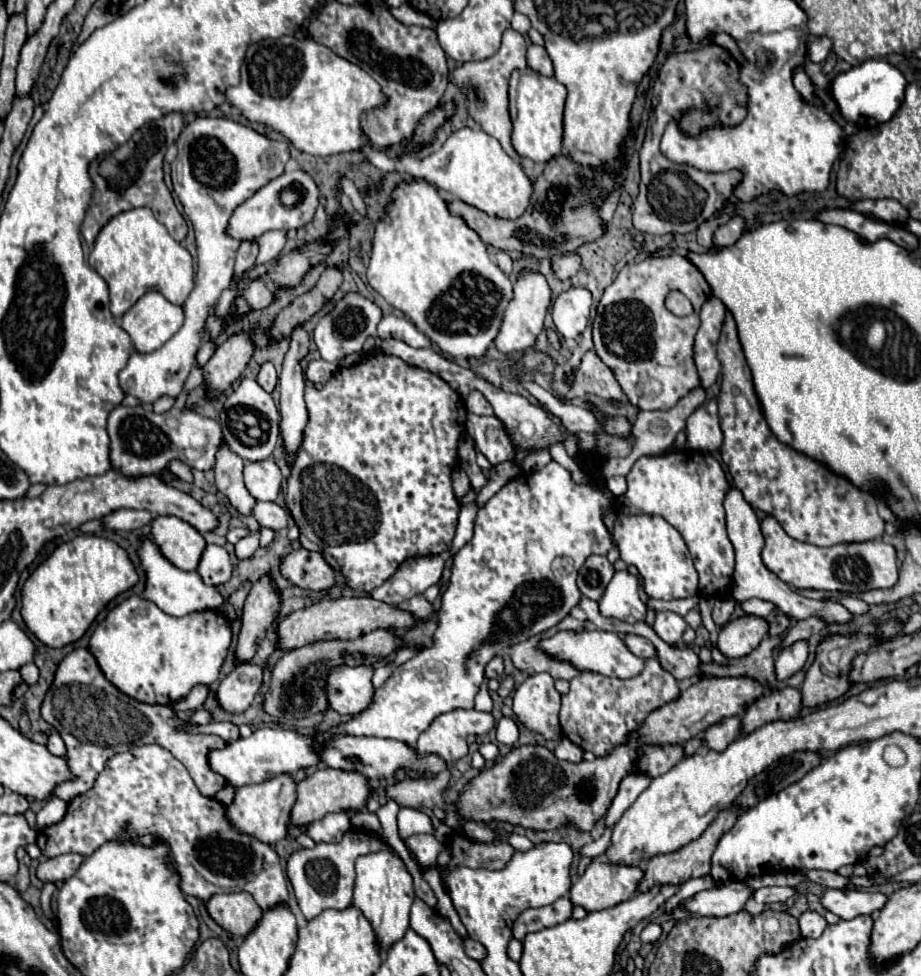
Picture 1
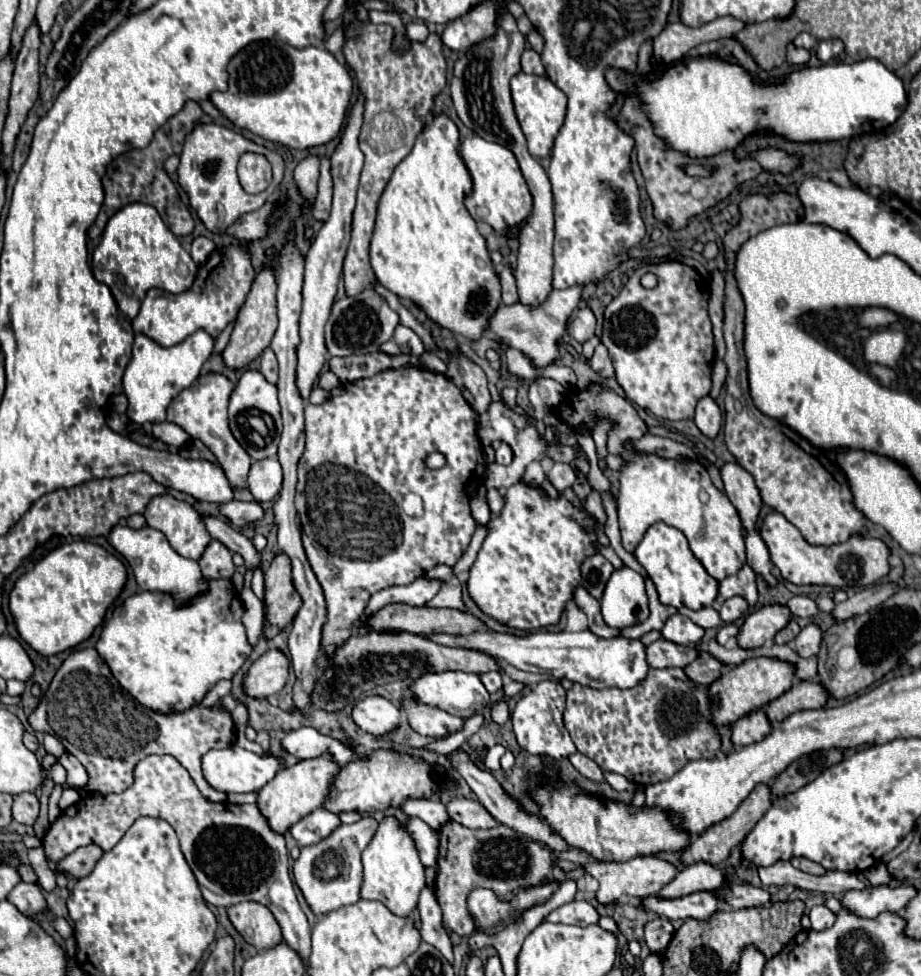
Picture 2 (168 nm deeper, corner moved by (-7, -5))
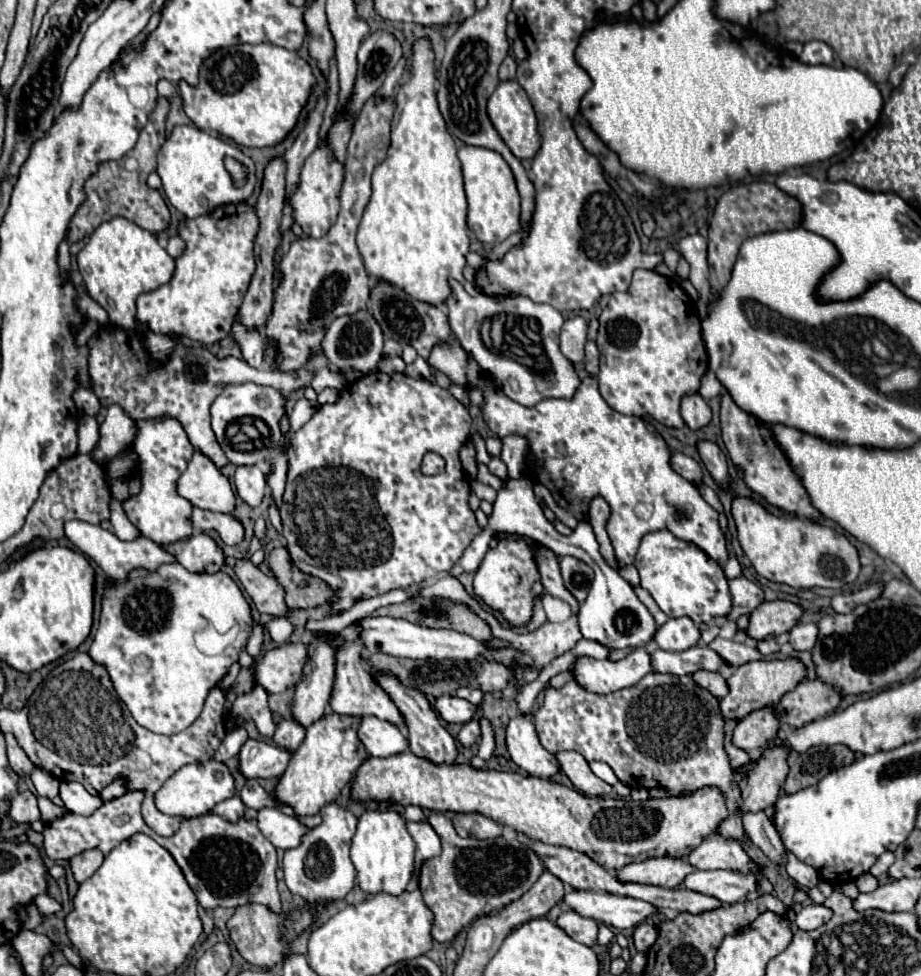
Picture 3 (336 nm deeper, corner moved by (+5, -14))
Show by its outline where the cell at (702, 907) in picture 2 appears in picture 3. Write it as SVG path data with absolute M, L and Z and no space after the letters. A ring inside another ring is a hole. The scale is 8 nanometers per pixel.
M574 891L564 895L564 903L570 905L576 913L590 917L594 921L602 921L614 929L632 929L640 925L644 919L658 913L652 903L642 899L630 899L600 891Z

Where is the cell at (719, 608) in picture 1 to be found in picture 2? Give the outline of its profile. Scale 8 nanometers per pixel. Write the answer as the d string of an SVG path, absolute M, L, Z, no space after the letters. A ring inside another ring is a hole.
M732 596L720 606L720 616L726 624L738 622L748 612L748 602L742 596Z

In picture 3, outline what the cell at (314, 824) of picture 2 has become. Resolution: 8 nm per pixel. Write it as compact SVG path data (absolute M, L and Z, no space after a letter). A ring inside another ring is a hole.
M260 809L258 827L266 835L266 839L278 849L298 847L298 843L302 841L302 835L310 831L310 827L302 825L296 817L290 817L280 809Z

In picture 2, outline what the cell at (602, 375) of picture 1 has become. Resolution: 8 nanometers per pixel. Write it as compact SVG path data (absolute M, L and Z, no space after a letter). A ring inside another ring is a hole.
M600 342L594 350L594 356L590 358L590 364L592 368L602 376L602 378L608 378L608 376L614 376L614 366L612 366L612 360L608 356L608 350L606 346Z

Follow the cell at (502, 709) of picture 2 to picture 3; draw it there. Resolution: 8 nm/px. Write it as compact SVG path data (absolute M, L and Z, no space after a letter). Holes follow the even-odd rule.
M472 719L468 723L462 725L460 733L458 733L458 739L464 743L464 745L470 745L476 741L476 737L480 735L480 727L478 727L478 719Z

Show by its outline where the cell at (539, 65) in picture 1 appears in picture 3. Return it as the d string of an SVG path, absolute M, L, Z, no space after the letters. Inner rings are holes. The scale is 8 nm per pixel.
M506 57L500 65L500 81L514 79L516 77L516 67L518 67L518 61L514 57Z

